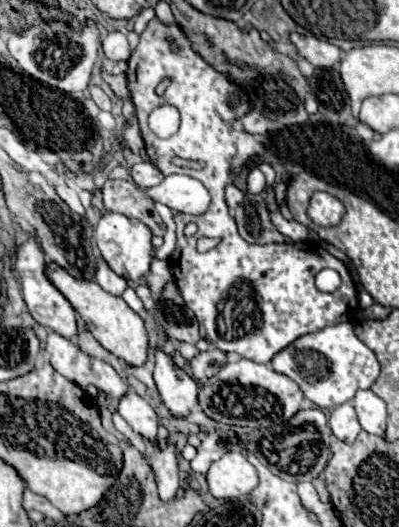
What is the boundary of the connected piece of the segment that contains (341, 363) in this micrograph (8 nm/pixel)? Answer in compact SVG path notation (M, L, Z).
M342 322L296 338L270 360L270 366L298 382L304 396L320 408L334 408L352 400L356 390L368 390L380 374L374 352L356 338L352 322Z

